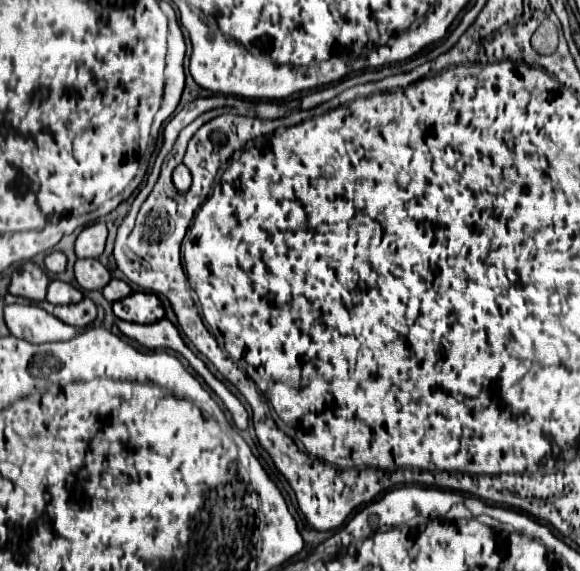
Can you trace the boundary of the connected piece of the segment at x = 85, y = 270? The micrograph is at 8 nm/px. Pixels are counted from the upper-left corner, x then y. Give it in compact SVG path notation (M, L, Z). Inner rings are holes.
M78 259L74 265L74 273L80 287L90 291L98 291L106 287L106 283L112 279L108 269L98 259Z

